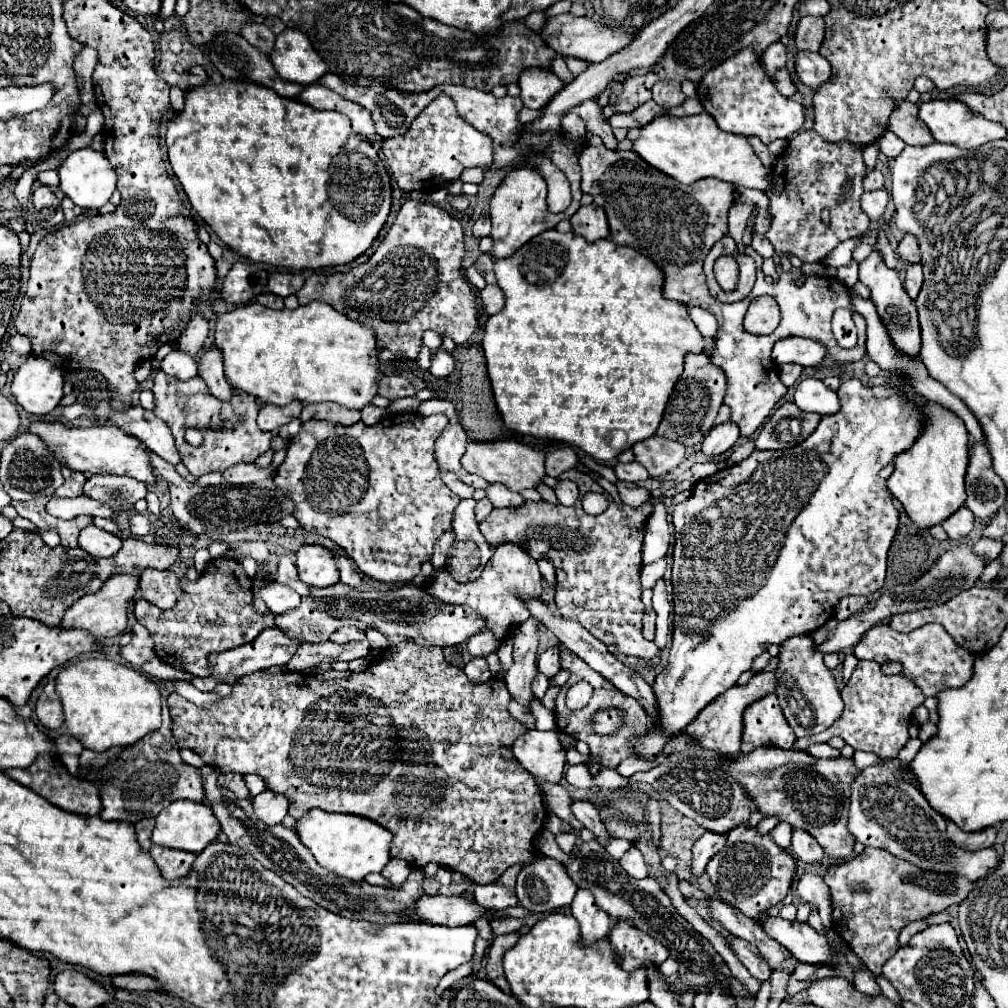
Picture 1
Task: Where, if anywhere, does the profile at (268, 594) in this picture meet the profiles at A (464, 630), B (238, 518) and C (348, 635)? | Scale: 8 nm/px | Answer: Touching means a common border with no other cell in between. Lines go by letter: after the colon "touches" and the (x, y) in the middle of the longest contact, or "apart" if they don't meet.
A: touches (292, 608)
B: apart
C: apart

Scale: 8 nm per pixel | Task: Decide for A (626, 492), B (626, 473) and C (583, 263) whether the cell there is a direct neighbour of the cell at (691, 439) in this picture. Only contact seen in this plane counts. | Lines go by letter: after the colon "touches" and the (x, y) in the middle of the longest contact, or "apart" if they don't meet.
A: apart
B: apart
C: touches (674, 386)

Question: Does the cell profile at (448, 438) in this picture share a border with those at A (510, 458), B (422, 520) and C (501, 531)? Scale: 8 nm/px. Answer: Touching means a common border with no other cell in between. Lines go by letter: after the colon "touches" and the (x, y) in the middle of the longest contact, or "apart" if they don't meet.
A: touches (462, 455)
B: touches (434, 446)
C: apart

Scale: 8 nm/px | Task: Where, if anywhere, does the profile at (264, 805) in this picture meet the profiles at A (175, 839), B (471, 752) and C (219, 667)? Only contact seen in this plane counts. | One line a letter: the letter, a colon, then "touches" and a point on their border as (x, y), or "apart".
A: apart
B: touches (282, 795)
C: apart

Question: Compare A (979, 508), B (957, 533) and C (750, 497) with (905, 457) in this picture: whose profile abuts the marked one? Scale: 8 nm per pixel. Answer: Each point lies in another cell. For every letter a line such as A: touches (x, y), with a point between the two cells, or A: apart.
A: touches (965, 477)
B: touches (952, 514)
C: touches (916, 409)

